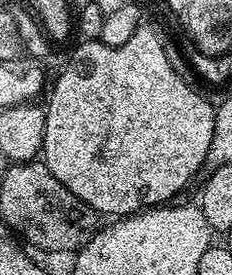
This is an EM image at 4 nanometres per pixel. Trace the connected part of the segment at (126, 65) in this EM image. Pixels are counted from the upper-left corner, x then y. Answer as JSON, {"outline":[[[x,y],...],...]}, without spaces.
{"outline":[[[143,24],[136,28],[136,33],[119,46],[109,46],[101,40],[82,40],[79,46],[70,54],[70,63],[58,74],[58,79],[49,87],[50,99],[44,102],[46,112],[46,131],[44,132],[44,144],[42,145],[41,157],[46,166],[60,180],[72,196],[79,198],[84,204],[97,212],[99,216],[114,214],[110,216],[127,216],[146,211],[153,207],[161,207],[169,203],[194,177],[198,174],[198,169],[207,165],[210,157],[210,145],[212,144],[212,132],[214,131],[214,115],[216,110],[210,106],[210,98],[207,95],[197,94],[184,79],[178,75],[176,67],[170,63],[170,54],[166,51],[166,46],[162,43],[162,38],[158,35],[158,30],[150,24]]]}

